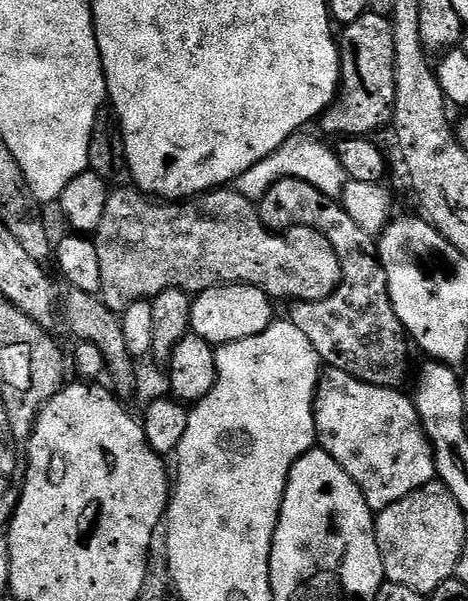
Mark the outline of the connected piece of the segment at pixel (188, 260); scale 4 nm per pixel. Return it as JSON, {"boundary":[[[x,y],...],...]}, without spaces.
{"boundary":[[[235,188],[207,190],[194,198],[153,200],[143,190],[113,189],[106,200],[102,224],[94,231],[98,265],[102,267],[99,299],[115,314],[123,315],[130,304],[151,300],[157,294],[178,288],[190,296],[215,286],[257,286],[273,300],[288,298],[293,302],[321,302],[340,287],[340,261],[335,248],[322,232],[305,226],[273,232],[262,224],[257,203],[246,200]]]}

